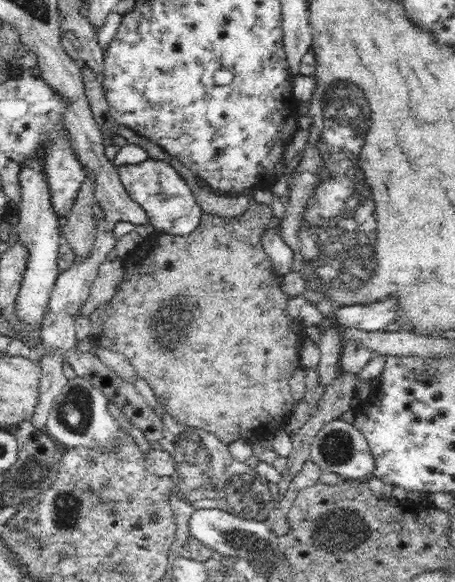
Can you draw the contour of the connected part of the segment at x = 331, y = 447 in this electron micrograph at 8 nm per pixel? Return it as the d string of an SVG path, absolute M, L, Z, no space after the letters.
M336 418L324 424L312 445L310 461L323 473L333 472L344 479L352 480L368 480L373 476L375 463L362 432L342 418Z

